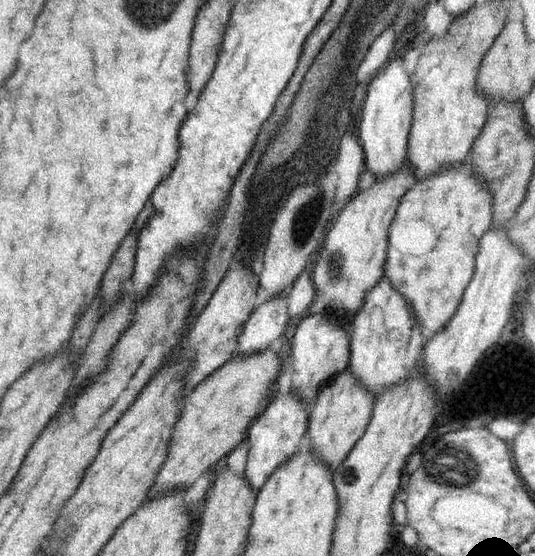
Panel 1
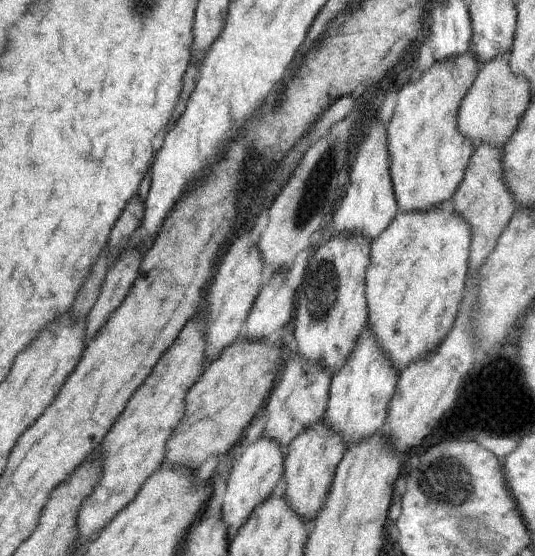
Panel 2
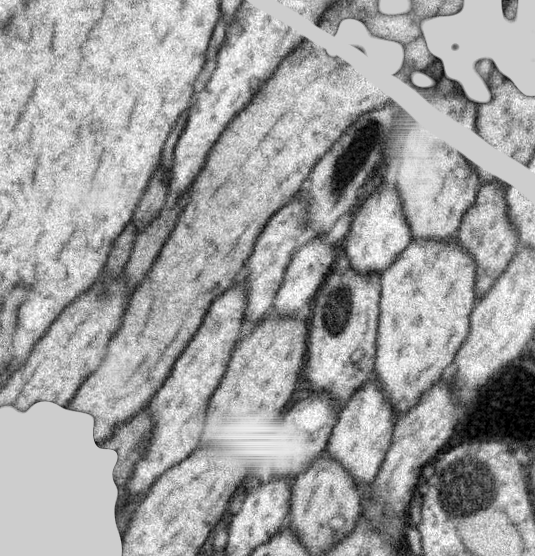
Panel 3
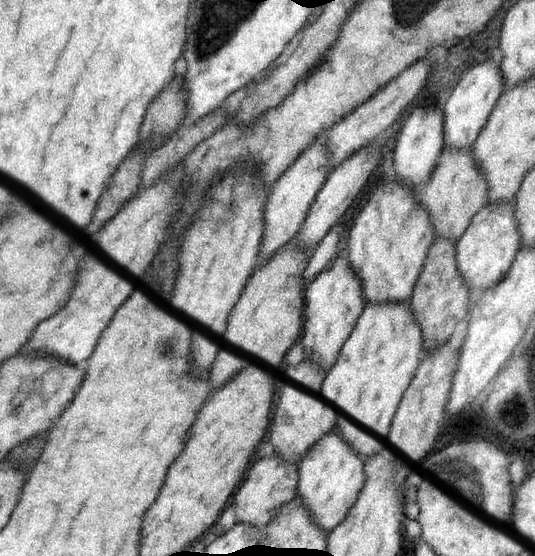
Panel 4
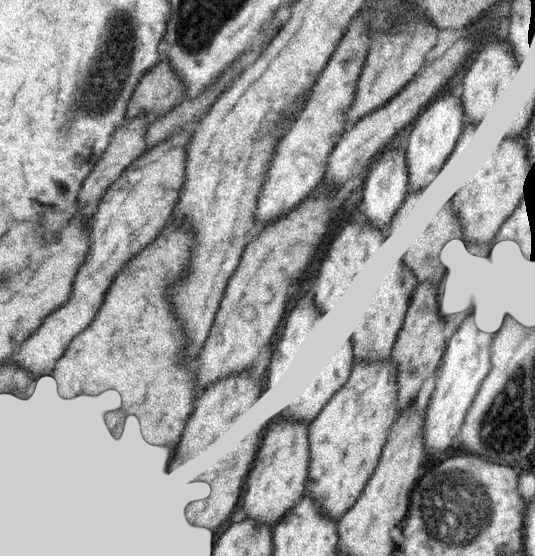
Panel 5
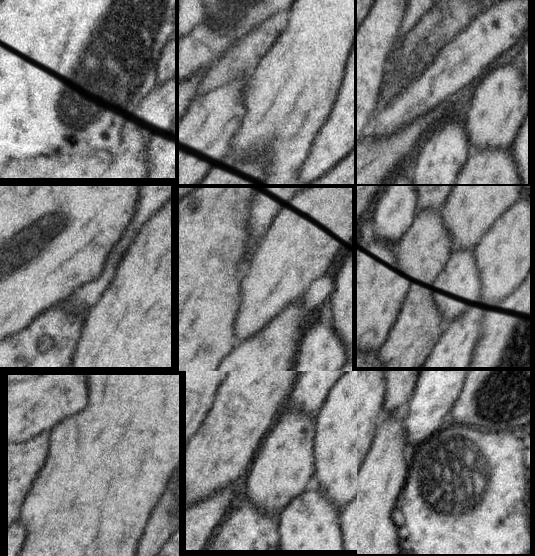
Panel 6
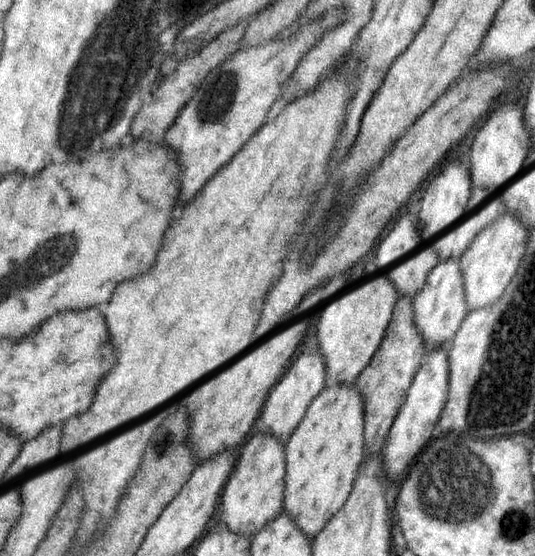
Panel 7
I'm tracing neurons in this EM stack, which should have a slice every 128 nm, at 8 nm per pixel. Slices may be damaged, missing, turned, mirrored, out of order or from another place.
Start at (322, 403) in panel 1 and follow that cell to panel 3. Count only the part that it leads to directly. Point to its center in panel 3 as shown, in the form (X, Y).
(324, 507)

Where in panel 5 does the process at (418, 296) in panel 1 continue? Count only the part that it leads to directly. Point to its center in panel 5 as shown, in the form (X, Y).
(347, 439)

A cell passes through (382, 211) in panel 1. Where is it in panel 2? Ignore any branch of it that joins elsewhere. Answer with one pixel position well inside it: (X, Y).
(332, 312)

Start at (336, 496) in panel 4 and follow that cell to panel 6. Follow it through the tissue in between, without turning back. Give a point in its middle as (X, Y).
(310, 538)

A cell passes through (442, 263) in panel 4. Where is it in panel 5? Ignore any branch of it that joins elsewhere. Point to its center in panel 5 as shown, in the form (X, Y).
(421, 344)

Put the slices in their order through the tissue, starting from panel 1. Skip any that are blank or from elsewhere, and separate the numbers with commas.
1, 2, 3, 4, 5, 6, 7

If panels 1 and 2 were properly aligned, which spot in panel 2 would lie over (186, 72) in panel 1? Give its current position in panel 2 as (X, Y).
(180, 81)

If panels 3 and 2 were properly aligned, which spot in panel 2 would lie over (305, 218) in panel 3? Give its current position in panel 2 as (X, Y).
(286, 214)

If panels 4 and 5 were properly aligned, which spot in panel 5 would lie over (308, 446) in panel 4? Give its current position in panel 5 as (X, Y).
(291, 484)

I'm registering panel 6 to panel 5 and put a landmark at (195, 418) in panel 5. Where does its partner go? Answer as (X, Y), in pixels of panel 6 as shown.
(226, 387)

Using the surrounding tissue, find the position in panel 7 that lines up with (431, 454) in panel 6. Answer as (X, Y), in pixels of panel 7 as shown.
(430, 456)

